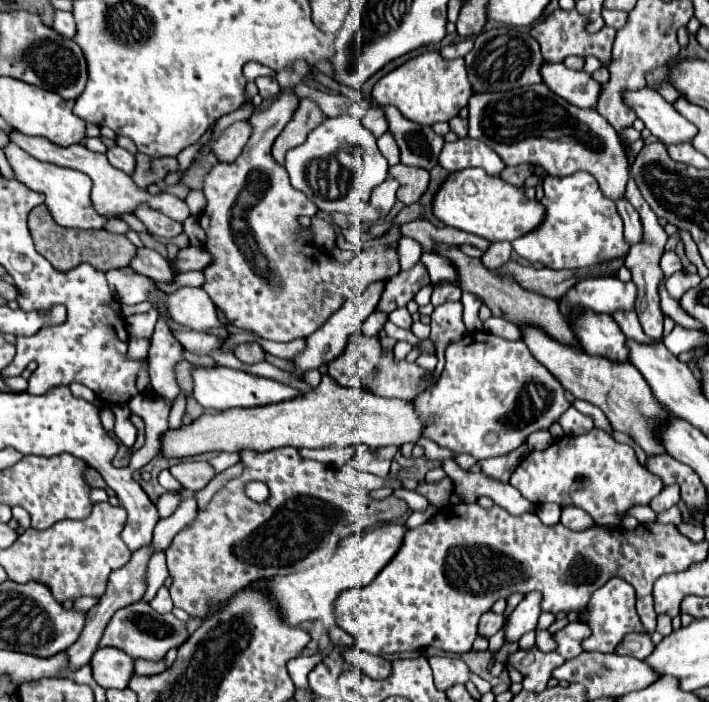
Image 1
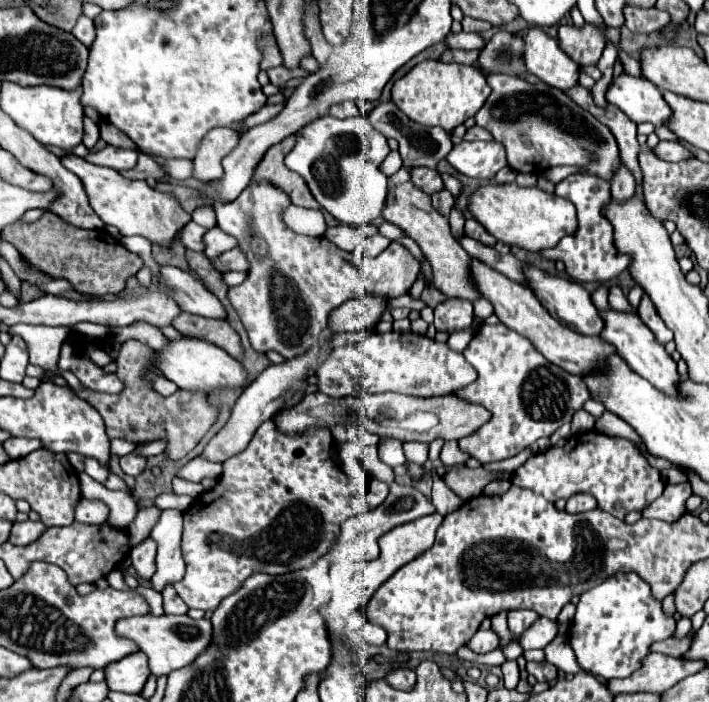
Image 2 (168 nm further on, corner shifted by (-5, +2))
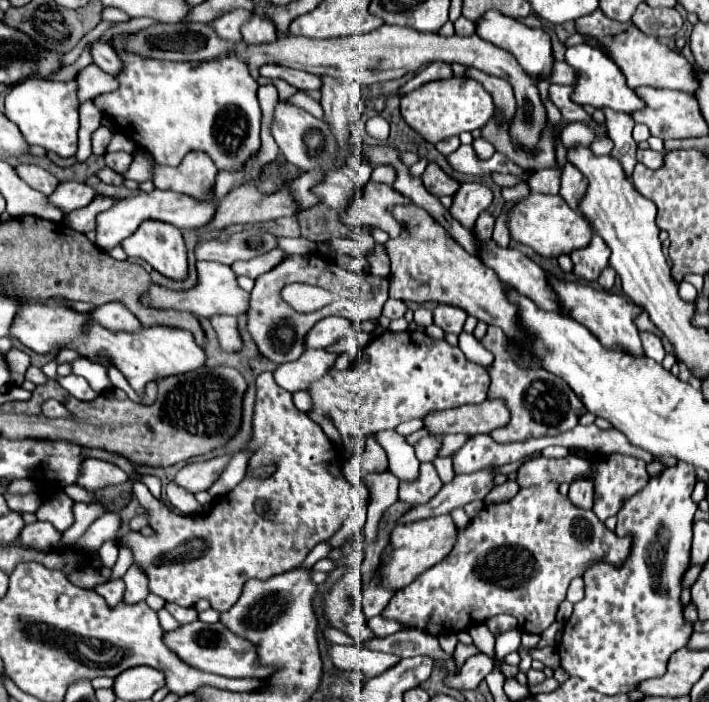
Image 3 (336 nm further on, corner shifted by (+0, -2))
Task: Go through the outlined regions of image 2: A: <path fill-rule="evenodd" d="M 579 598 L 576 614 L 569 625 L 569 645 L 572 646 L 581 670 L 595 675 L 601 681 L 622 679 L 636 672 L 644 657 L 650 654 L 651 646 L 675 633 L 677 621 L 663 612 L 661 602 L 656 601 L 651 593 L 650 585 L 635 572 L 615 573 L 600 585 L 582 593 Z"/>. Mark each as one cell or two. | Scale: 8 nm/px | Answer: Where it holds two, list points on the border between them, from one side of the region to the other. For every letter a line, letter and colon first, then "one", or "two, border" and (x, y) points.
A: one

